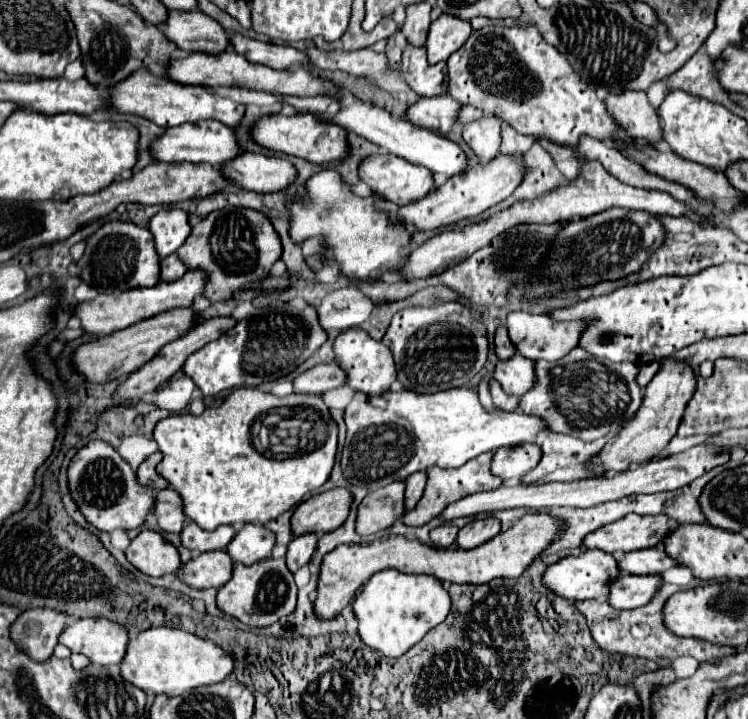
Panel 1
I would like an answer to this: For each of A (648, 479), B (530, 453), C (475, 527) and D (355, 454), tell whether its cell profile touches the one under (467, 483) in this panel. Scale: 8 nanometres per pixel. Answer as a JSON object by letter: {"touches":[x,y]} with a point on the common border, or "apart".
{"A":{"touches":[470,495]},"B":{"touches":[492,471]},"C":"apart","D":{"touches":[459,466]}}

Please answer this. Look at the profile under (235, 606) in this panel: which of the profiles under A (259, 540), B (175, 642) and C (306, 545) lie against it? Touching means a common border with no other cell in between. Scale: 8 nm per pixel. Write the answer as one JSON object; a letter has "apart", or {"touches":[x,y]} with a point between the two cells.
{"A":{"touches":[252,564]},"B":"apart","C":{"touches":[287,566]}}

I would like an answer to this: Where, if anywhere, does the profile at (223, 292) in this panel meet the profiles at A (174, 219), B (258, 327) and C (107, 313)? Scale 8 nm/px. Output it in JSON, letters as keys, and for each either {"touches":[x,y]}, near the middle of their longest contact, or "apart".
{"A":{"touches":[184,241]},"B":"apart","C":{"touches":[205,275]}}

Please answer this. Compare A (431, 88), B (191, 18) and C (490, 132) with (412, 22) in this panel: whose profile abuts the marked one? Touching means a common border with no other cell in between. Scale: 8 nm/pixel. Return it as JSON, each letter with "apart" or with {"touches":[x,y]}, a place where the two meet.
{"A":{"touches":[415,46]},"B":"apart","C":"apart"}

